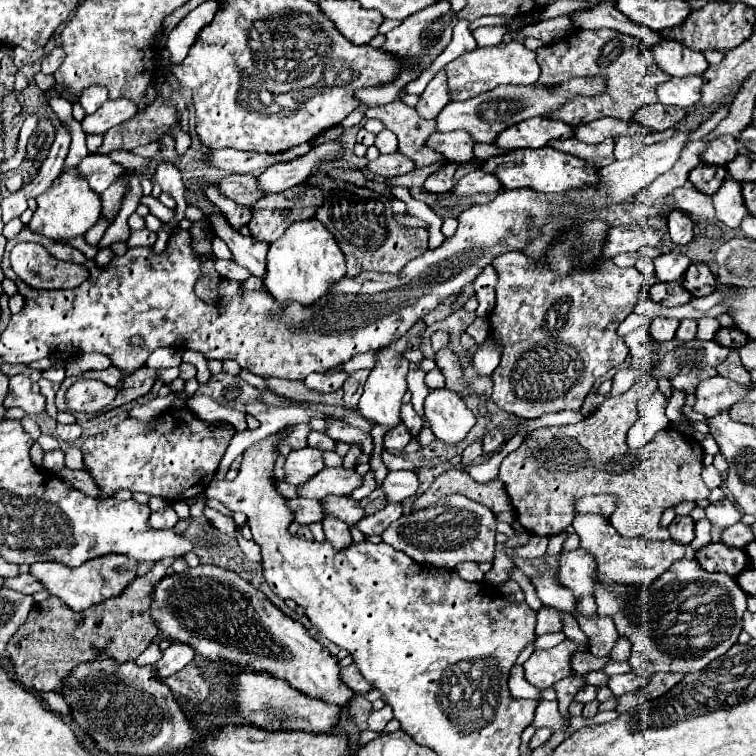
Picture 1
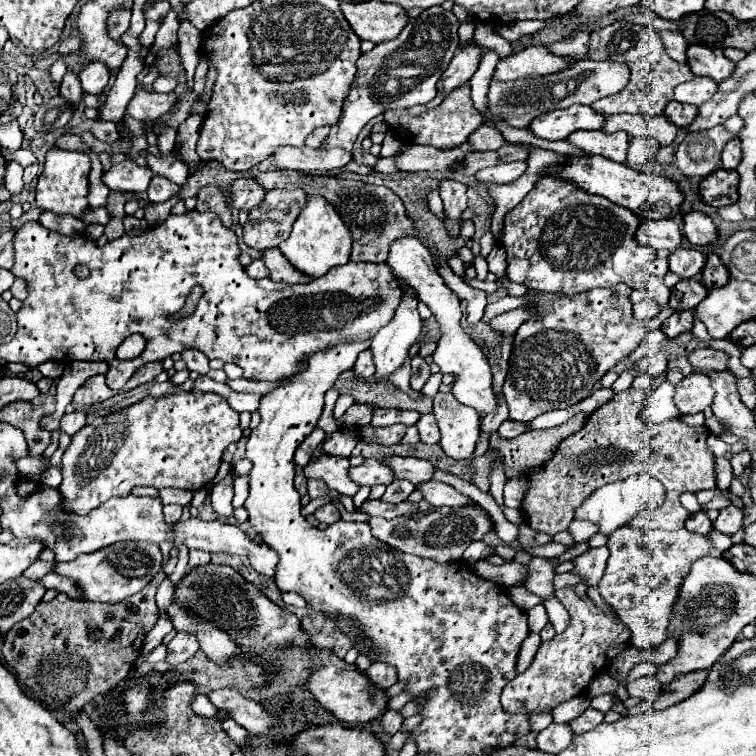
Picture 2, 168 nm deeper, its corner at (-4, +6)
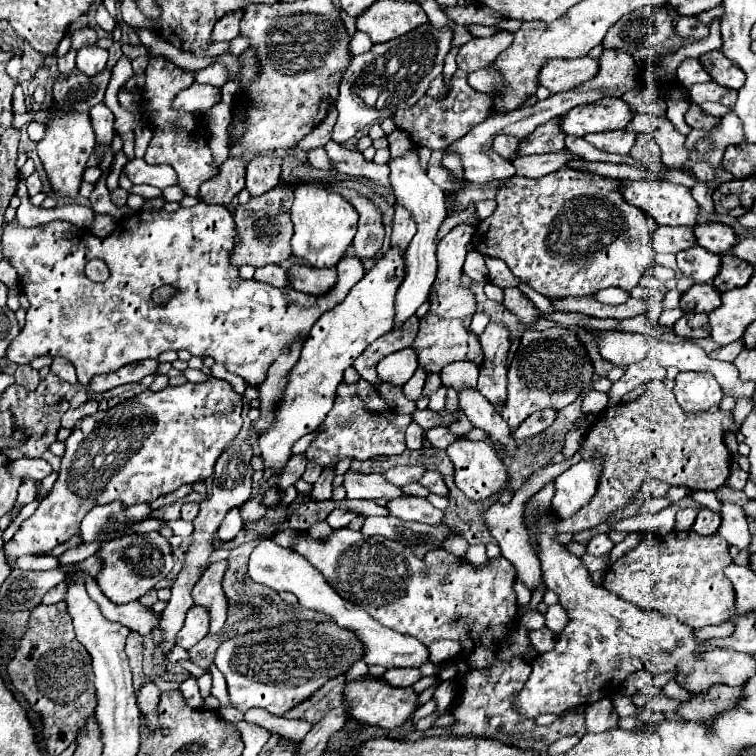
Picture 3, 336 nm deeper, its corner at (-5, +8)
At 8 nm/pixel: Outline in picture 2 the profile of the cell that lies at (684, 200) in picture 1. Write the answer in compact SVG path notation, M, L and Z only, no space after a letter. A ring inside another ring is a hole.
M730 204L728 208L718 208L718 214L720 214L722 220L728 220L728 222L744 220L744 216L738 212L738 206L736 206L736 204Z

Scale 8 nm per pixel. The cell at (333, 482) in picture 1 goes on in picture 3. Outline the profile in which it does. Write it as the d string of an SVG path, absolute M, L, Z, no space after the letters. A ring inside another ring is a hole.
M397 466L397 468L383 472L383 476L397 486L405 486L405 484L417 482L421 474L425 474L425 470L427 470L425 466Z

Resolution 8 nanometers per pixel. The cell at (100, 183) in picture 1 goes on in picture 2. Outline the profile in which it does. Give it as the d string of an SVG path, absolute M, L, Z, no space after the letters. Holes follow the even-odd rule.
M124 160L102 172L102 184L118 192L146 192L152 176L150 168L140 168L134 160Z

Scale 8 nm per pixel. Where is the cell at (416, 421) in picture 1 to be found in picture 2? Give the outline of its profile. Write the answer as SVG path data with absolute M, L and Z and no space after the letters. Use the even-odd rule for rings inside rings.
M420 414L418 422L416 422L416 428L420 432L420 438L422 442L426 444L436 444L440 440L440 432L438 432L438 424L434 420L434 414Z

